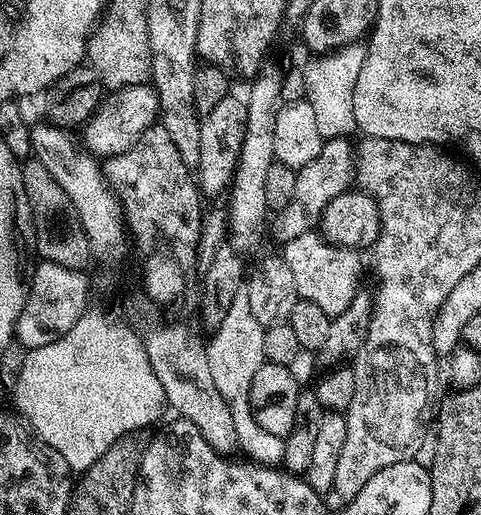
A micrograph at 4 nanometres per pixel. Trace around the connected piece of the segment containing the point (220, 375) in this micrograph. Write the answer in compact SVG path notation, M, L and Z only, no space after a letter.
M241 294L230 302L230 310L226 310L226 318L222 318L222 326L211 333L212 341L206 344L206 358L210 362L210 375L214 377L214 386L218 386L218 394L228 400L230 414L234 414L234 430L238 430L239 451L245 452L249 461L261 466L276 466L284 459L284 437L266 434L258 422L254 422L254 414L248 401L248 384L254 380L264 359L265 325L250 314L250 302L247 295Z

